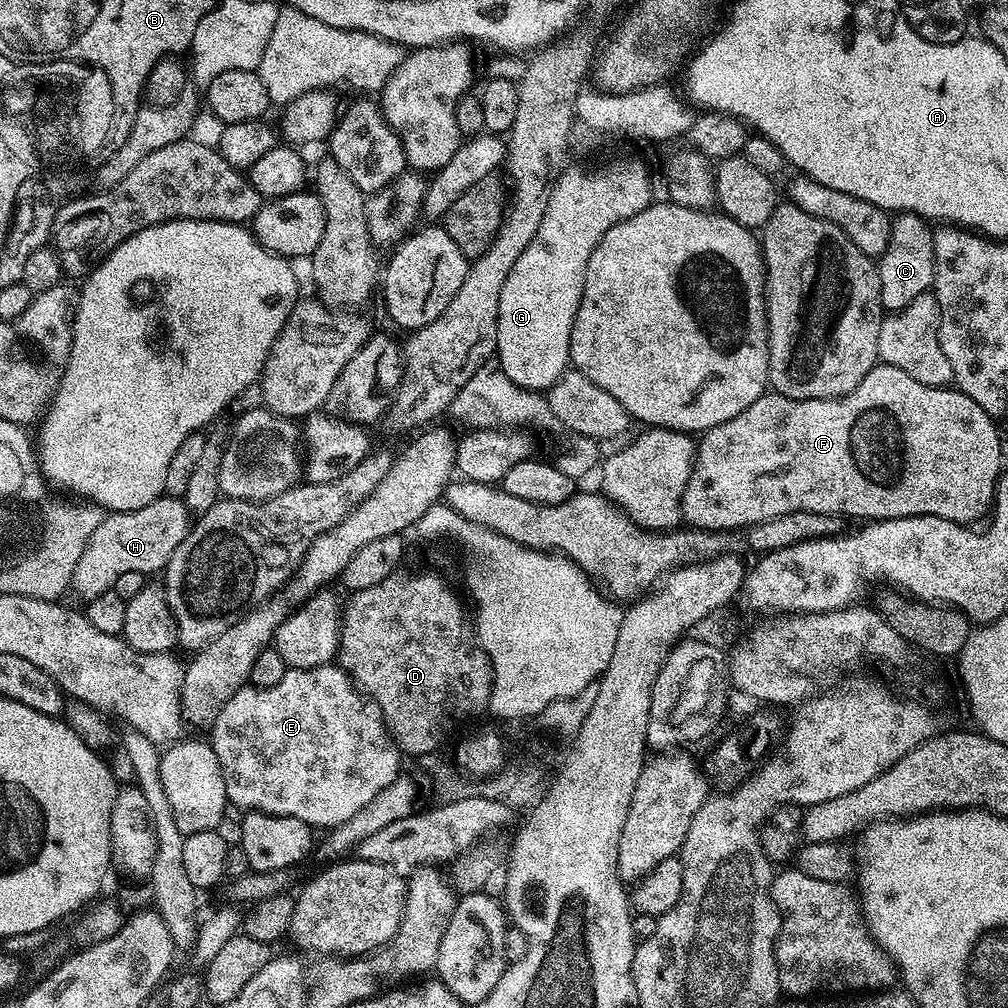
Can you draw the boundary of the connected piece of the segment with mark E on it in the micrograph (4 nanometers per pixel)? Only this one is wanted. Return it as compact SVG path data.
M335 663L323 664L317 668L288 668L285 677L270 688L245 686L238 689L234 698L230 698L230 702L226 702L226 706L222 706L222 710L212 721L210 731L212 731L210 743L222 766L222 778L226 782L229 805L236 807L237 804L240 810L302 818L302 822L311 824L316 830L320 830L320 828L331 830L342 822L346 822L346 818L354 818L354 814L358 814L358 810L362 810L362 806L366 806L366 802L370 802L375 796L382 794L382 790L386 790L386 786L390 786L390 782L394 782L402 772L402 768L400 768L402 753L388 734L388 727L384 725L380 707L361 695L352 679L345 674L343 668Z

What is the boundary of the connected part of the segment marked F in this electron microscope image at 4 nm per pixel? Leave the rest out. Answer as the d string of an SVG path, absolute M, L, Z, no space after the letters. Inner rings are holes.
M880 362L870 369L866 378L858 382L850 394L839 396L833 400L791 400L785 396L765 394L759 396L753 404L746 406L742 414L734 414L726 422L708 429L699 437L694 448L692 473L686 482L682 494L680 514L685 525L709 534L717 534L723 528L741 528L747 530L753 524L761 524L770 518L778 518L782 514L790 514L798 510L806 510L816 514L830 514L841 518L857 516L860 522L875 522L878 520L902 520L906 516L937 516L943 520L953 520L961 526L971 525L984 511L987 513L993 507L998 481L1002 471L1000 465L1000 435L1001 429L974 398L970 398L955 386L935 388L910 378L906 370L898 370L898 366Z

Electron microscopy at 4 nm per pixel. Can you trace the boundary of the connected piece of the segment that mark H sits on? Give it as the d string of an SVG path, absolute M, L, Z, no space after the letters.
M161 494L157 500L150 502L150 506L142 506L142 510L108 512L104 520L98 522L98 530L90 534L90 542L86 542L86 550L82 550L78 566L74 566L71 591L76 591L81 601L87 602L98 598L98 594L113 591L118 578L122 578L122 574L130 574L130 570L159 573L168 567L169 558L174 550L178 550L193 523L184 500L167 494Z

